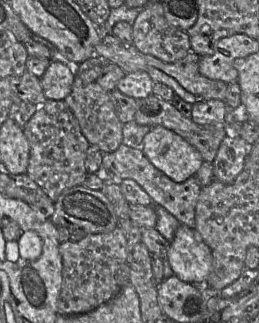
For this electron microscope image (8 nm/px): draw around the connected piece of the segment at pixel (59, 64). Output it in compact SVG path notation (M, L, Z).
M54 58L40 78L45 97L48 100L64 100L72 90L75 77L72 65L61 58Z

